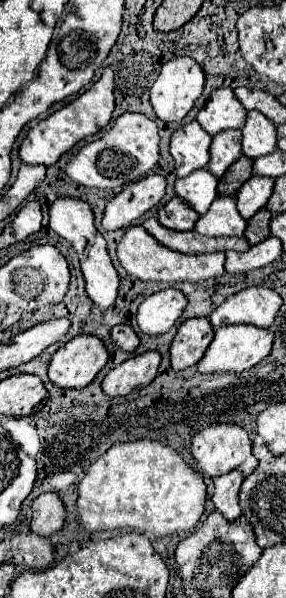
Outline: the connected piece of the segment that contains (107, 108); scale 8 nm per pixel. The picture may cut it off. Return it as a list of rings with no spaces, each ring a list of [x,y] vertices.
[[[105,68],[101,78],[85,90],[79,98],[63,106],[61,110],[53,112],[49,118],[39,122],[27,138],[21,142],[19,148],[19,158],[23,164],[43,164],[43,166],[53,166],[61,154],[69,152],[71,146],[75,146],[79,140],[97,134],[101,128],[105,128],[111,120],[111,112],[115,108],[115,96],[113,96],[113,70]]]

